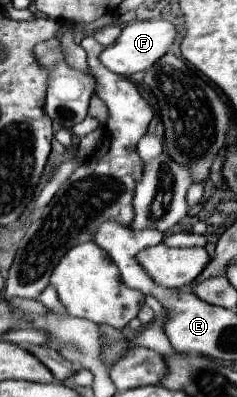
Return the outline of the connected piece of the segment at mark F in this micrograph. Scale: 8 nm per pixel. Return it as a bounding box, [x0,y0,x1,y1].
[99,20,177,76]

